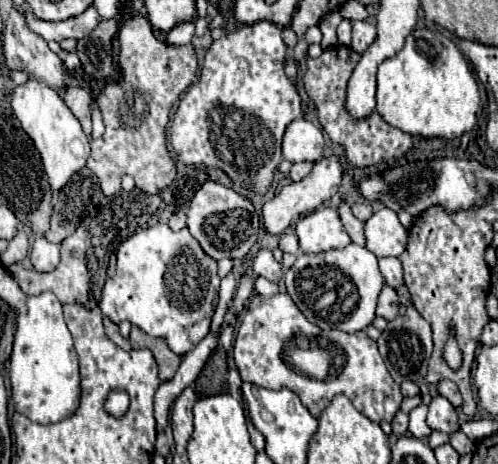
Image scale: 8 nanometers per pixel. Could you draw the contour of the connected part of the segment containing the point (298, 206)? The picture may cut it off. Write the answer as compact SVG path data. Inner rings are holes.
M336 156L324 158L324 160L316 162L314 168L312 168L312 172L310 172L306 178L302 178L300 182L292 182L292 184L288 184L288 186L284 186L284 188L276 194L276 198L272 198L272 200L268 200L268 202L264 204L262 216L264 216L264 228L266 228L266 232L278 236L278 234L282 234L282 232L290 226L290 222L292 222L296 216L308 214L308 212L316 210L320 204L324 204L326 200L330 200L330 198L338 192L340 178L342 178L342 168L340 168L340 162L338 162Z

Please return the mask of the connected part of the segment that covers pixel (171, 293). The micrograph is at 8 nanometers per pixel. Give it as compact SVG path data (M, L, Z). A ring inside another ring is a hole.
M158 222L126 238L116 254L116 276L106 280L100 310L114 324L128 320L148 336L164 338L172 352L186 354L210 332L214 304L218 304L218 262L206 252L188 228L172 232L168 224Z

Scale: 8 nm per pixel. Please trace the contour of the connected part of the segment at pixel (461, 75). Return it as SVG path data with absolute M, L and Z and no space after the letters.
M414 30L404 48L380 64L376 112L390 126L412 136L424 138L456 138L472 130L481 108L478 84L464 54L452 40L430 30Z

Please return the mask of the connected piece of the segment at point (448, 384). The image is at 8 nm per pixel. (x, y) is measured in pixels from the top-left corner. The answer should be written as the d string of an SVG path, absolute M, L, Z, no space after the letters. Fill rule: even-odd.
M440 380L438 382L438 394L448 398L454 408L458 408L462 404L462 396L460 396L460 392L452 380Z

